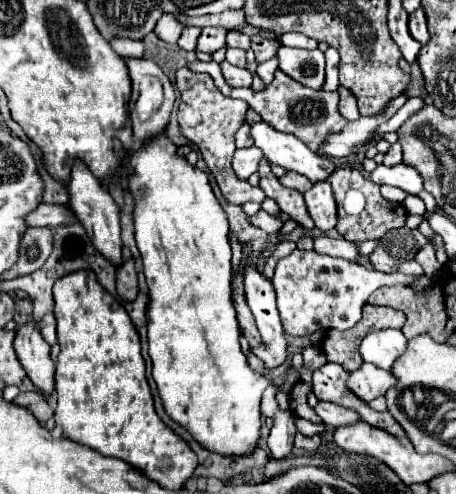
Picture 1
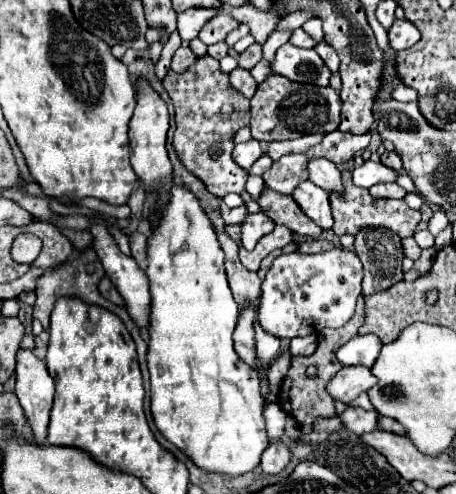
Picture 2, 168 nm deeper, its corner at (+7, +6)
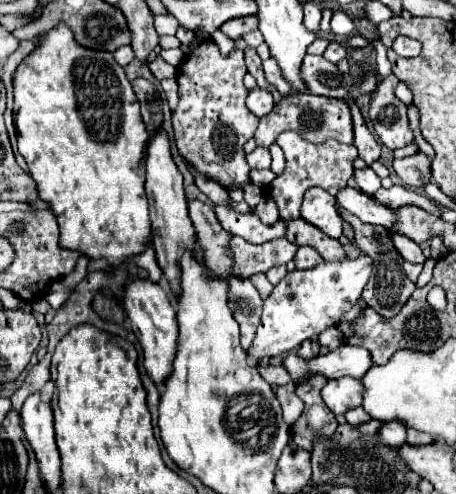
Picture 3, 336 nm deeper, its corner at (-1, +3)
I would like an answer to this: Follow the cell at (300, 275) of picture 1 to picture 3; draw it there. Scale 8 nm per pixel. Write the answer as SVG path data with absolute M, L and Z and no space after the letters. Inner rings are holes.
M360 254L358 258L344 258L336 262L322 262L308 270L288 272L264 300L262 320L256 332L256 340L248 350L250 358L280 356L298 348L304 340L316 338L322 330L336 326L340 318L352 310L356 300L370 278L372 260Z

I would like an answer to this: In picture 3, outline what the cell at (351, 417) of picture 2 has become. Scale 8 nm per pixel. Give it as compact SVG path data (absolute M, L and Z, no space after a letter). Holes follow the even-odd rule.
M382 422L378 430L378 440L386 446L400 446L406 442L406 428L400 422Z

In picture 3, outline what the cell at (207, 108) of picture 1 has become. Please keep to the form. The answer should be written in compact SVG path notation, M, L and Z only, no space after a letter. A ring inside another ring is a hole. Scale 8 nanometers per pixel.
M204 42L198 46L194 52L186 56L186 60L178 66L178 108L172 112L172 124L176 132L176 146L184 160L196 168L200 174L208 176L210 180L218 182L222 188L238 188L244 190L244 186L250 182L250 166L246 162L244 154L244 142L254 136L258 128L258 116L254 116L246 108L246 96L248 90L242 84L242 78L246 74L246 64L244 64L244 54L242 50L234 48L228 58L224 58L214 42Z

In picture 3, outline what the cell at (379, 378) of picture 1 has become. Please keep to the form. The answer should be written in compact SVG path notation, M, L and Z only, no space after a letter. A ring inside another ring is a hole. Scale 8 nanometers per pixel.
M340 378L340 380L330 380L322 388L322 398L334 414L346 414L350 408L356 408L362 404L364 390L366 388L364 388L362 380Z

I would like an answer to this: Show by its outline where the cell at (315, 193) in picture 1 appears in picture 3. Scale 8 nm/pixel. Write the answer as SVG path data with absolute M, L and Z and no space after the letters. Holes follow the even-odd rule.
M308 188L302 204L302 218L332 238L342 236L342 218L332 194L322 188Z

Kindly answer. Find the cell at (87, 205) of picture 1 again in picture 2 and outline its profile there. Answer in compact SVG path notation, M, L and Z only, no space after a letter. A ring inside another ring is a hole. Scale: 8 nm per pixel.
M180 185L172 187L172 201L164 209L164 217L148 237L148 269L146 273L138 263L122 255L118 245L108 233L102 219L94 219L90 233L94 235L94 251L100 257L106 275L124 299L124 307L132 321L140 327L148 327L150 293L152 293L152 315L150 315L150 343L148 343L148 369L150 369L150 393L152 393L152 419L158 431L180 451L184 451L196 467L210 473L224 473L238 477L258 467L260 455L268 447L270 439L264 425L266 401L260 397L260 379L254 369L244 365L232 347L232 331L238 319L238 303L224 273L224 253L216 239L214 227L200 207L198 199Z

